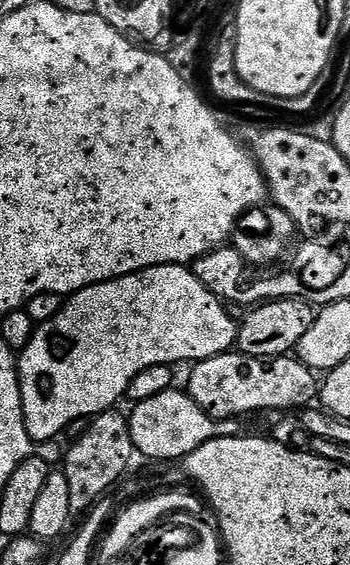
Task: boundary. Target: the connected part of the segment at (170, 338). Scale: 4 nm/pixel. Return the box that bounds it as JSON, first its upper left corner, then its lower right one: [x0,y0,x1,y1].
[17,264,239,442]

